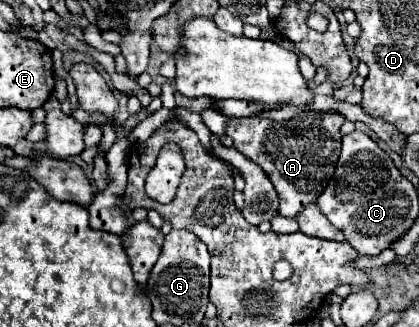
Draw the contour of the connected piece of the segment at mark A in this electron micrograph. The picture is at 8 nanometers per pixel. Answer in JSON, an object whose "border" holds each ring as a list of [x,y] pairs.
{"border":[[[328,111],[320,121],[296,121],[294,117],[290,121],[282,121],[284,125],[260,117],[230,117],[226,135],[234,139],[234,147],[242,155],[252,159],[266,171],[280,197],[278,213],[292,219],[306,205],[314,203],[316,197],[320,197],[320,193],[324,191],[324,185],[328,185],[328,181],[332,179],[340,155],[340,127],[344,121],[346,119],[336,111]]]}

